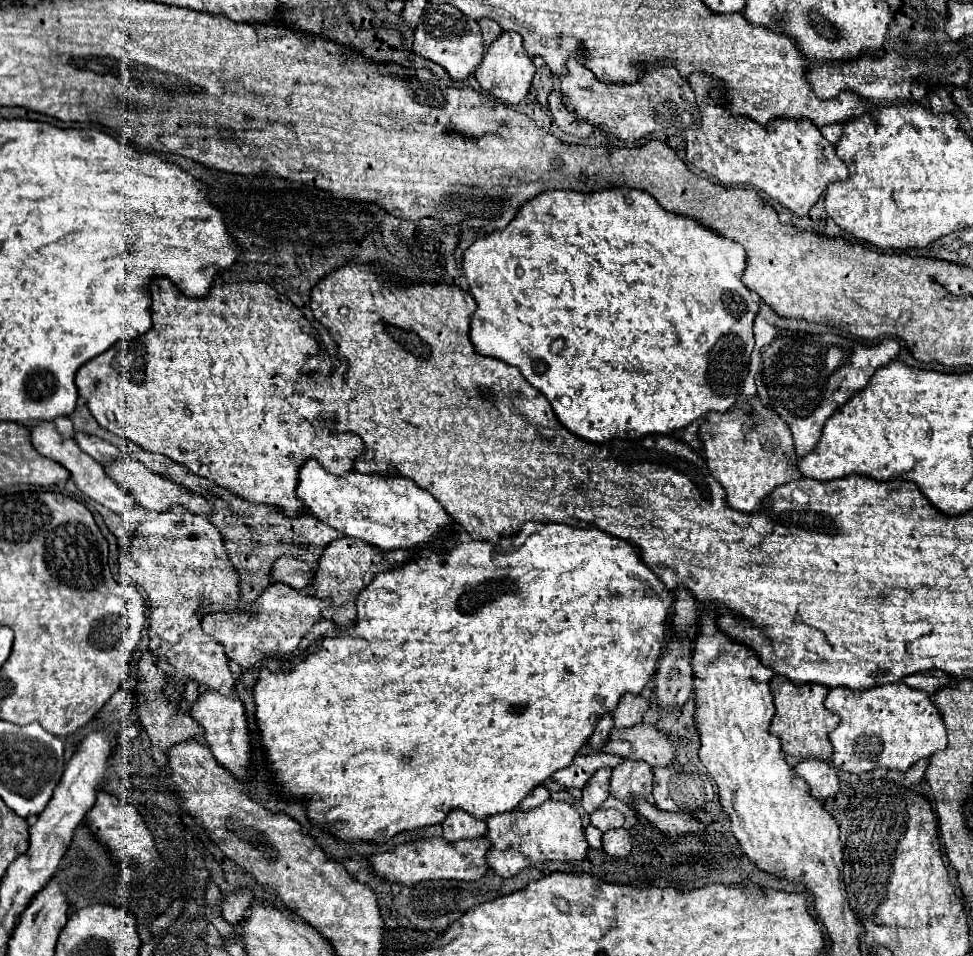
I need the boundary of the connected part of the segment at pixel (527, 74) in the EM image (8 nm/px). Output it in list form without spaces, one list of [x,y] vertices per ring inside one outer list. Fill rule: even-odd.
[[[502,32],[484,52],[484,60],[480,68],[474,72],[476,80],[480,82],[482,90],[496,96],[498,100],[506,104],[518,104],[532,86],[534,76],[534,64],[532,58],[526,54],[522,46],[522,36],[518,32]]]

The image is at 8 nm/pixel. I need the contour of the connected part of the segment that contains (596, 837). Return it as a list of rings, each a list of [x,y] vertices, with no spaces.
[[[592,825],[585,829],[585,838],[592,848],[602,849],[602,835],[602,832]]]

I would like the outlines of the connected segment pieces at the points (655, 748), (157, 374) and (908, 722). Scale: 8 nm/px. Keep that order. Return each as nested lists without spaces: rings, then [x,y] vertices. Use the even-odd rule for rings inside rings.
[[[636,724],[626,730],[612,730],[602,752],[630,760],[644,760],[650,766],[676,764],[676,744],[656,724]]]
[[[158,276],[158,278],[150,280],[148,294],[152,298],[152,306],[150,306],[152,308],[152,328],[146,334],[138,336],[136,340],[130,340],[130,346],[120,346],[120,342],[118,342],[116,346],[112,346],[104,354],[88,360],[76,372],[76,386],[80,390],[80,396],[86,398],[92,416],[96,418],[96,422],[102,428],[106,428],[106,430],[110,430],[110,432],[114,432],[122,438],[132,440],[134,444],[138,444],[140,448],[144,448],[148,452],[160,452],[160,454],[172,458],[174,462],[180,462],[182,466],[190,468],[194,474],[204,476],[208,480],[214,480],[216,484],[220,484],[226,490],[242,496],[244,500],[280,506],[288,516],[296,516],[304,508],[294,490],[296,490],[296,484],[298,484],[298,468],[302,466],[302,462],[306,458],[318,458],[318,462],[322,462],[322,466],[326,470],[330,470],[332,474],[346,474],[346,472],[352,470],[354,460],[364,450],[362,438],[358,434],[350,434],[350,432],[332,432],[332,430],[312,426],[304,416],[300,416],[286,402],[284,394],[274,384],[276,374],[294,372],[294,370],[298,370],[298,372],[330,372],[330,368],[334,368],[332,366],[334,364],[332,362],[334,360],[332,358],[332,354],[334,354],[332,346],[326,346],[326,342],[318,338],[318,332],[310,326],[310,322],[304,318],[300,308],[296,308],[290,300],[284,300],[284,296],[278,294],[276,288],[268,282],[238,282],[236,286],[218,284],[218,286],[212,286],[208,296],[204,296],[204,298],[188,298],[172,284],[172,280]]]
[[[904,682],[874,686],[862,692],[842,686],[830,688],[824,706],[840,716],[838,728],[828,738],[834,746],[832,764],[844,772],[862,774],[874,768],[906,772],[918,760],[946,746],[946,730],[930,696],[908,688]]]

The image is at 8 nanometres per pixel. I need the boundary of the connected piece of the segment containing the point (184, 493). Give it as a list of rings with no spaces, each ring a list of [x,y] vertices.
[[[130,456],[124,458],[124,460],[116,460],[114,464],[104,466],[104,468],[106,468],[106,472],[108,472],[112,478],[118,480],[118,484],[120,484],[124,490],[130,490],[130,494],[138,496],[140,506],[144,506],[146,510],[152,510],[152,512],[158,512],[158,514],[160,514],[160,512],[172,510],[174,506],[182,506],[182,508],[188,510],[190,514],[204,516],[204,518],[208,518],[208,520],[212,520],[212,516],[214,516],[214,512],[212,512],[212,502],[210,502],[210,500],[206,500],[204,496],[200,496],[200,494],[196,494],[196,492],[190,492],[188,488],[172,482],[170,478],[164,478],[164,476],[152,472],[148,466],[144,466],[144,464],[138,462],[138,460],[132,460]]]

